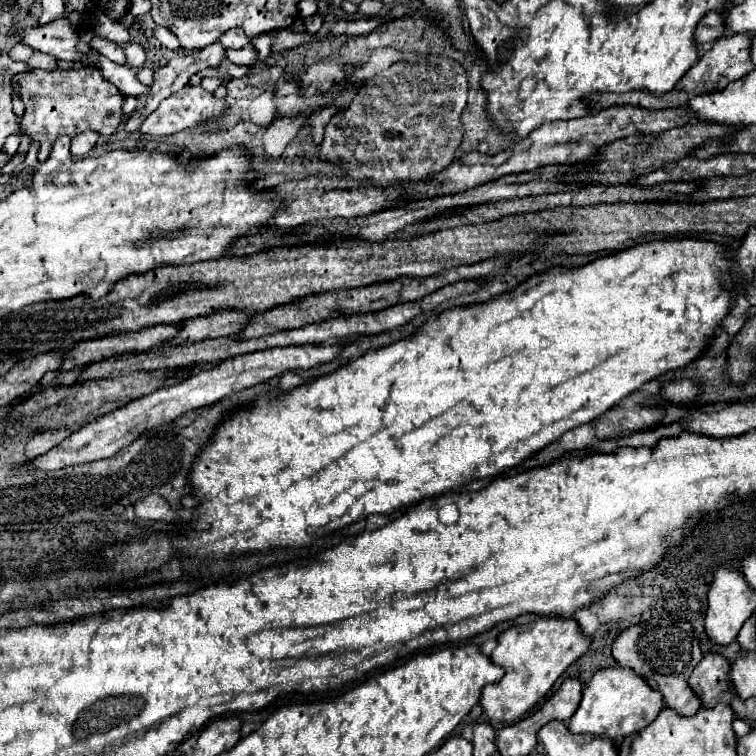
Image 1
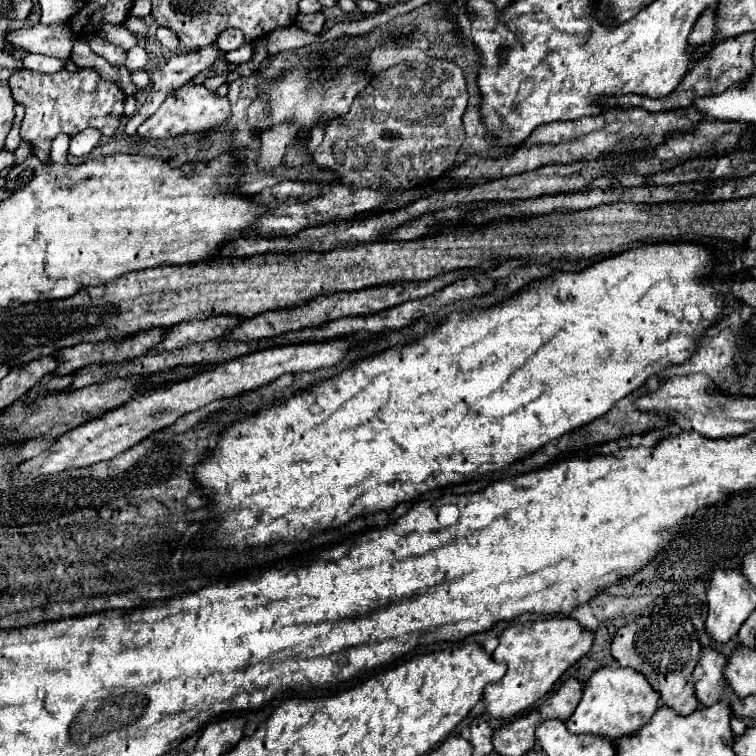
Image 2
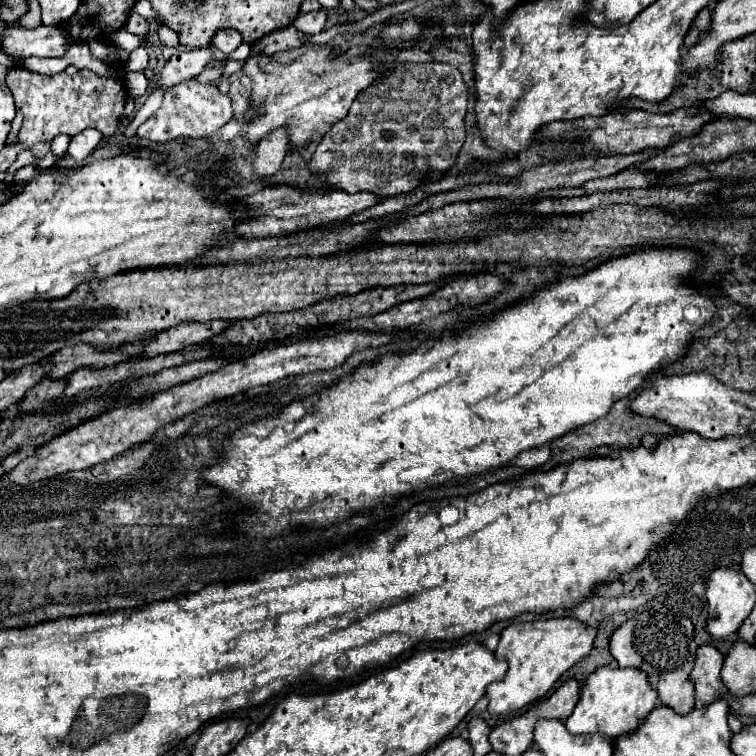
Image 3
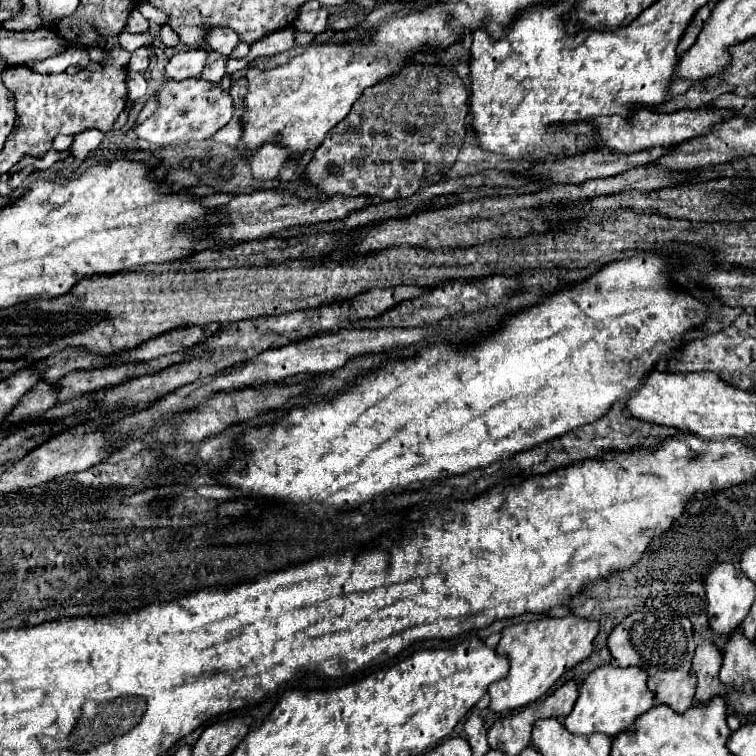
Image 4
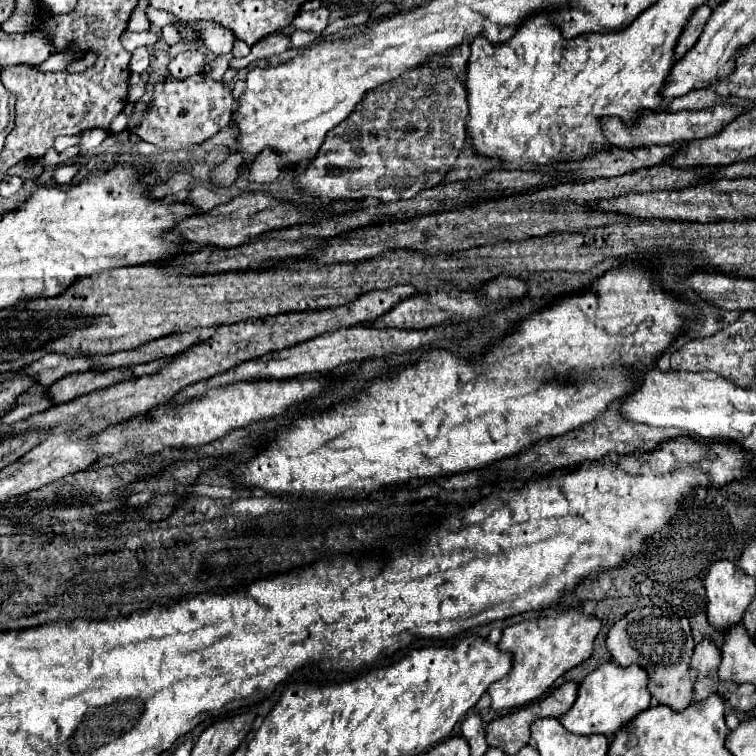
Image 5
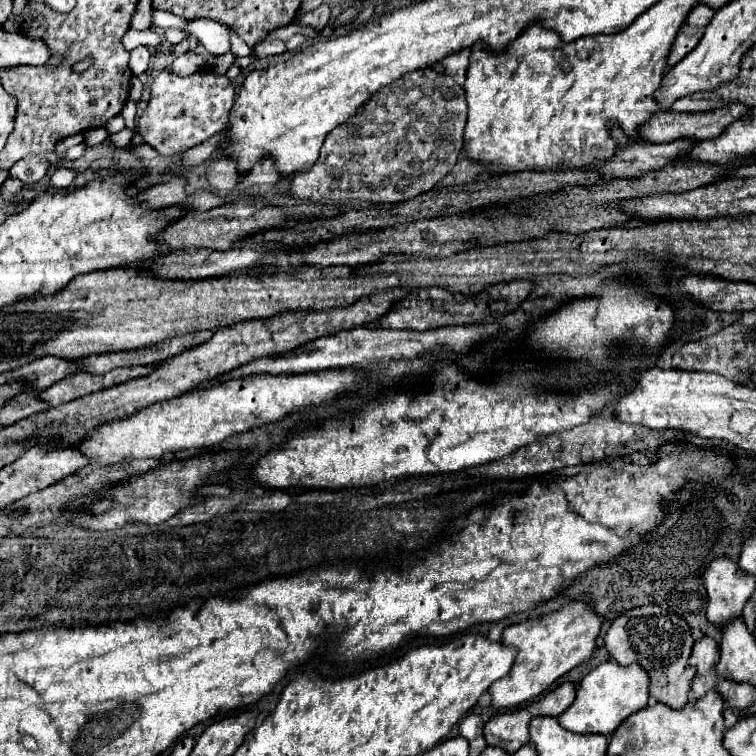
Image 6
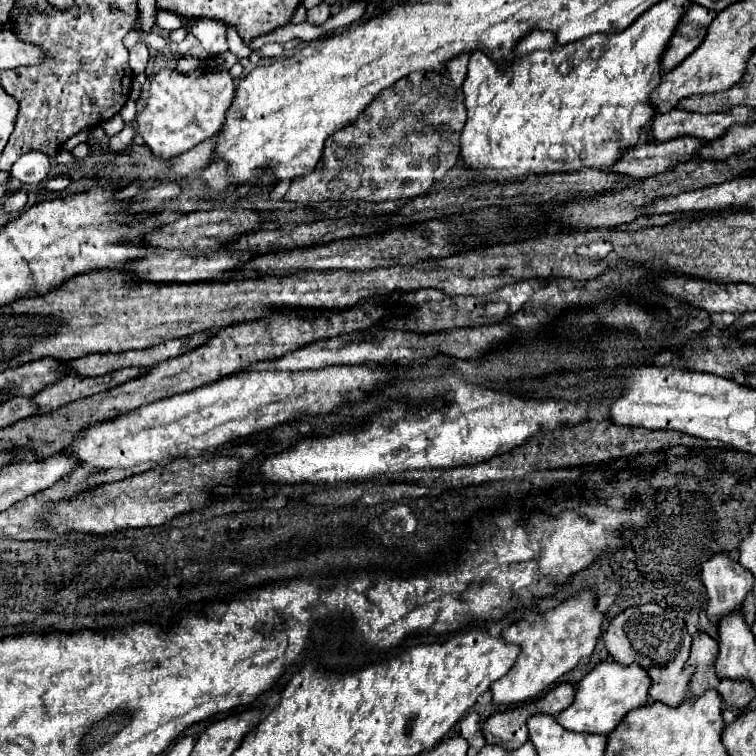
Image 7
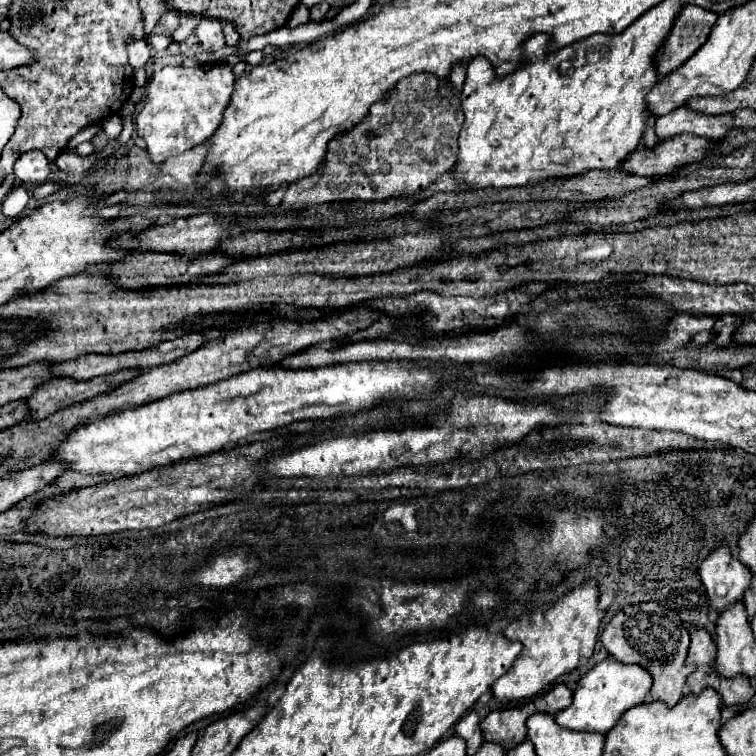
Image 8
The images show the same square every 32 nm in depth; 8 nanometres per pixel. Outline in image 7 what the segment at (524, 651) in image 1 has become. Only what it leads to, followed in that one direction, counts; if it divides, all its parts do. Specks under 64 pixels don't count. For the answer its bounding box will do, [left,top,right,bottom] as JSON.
[492,590,602,704]

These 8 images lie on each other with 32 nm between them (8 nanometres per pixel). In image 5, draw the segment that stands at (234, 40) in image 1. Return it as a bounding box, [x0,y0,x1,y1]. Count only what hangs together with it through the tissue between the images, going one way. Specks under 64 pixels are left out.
[189,20,234,54]

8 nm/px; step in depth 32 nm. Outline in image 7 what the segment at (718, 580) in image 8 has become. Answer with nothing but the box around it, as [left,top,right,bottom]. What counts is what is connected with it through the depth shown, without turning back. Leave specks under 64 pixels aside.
[700,552,754,620]

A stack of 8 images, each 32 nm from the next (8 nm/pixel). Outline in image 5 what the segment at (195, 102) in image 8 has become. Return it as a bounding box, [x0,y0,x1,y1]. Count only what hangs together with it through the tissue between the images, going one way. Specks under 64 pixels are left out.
[136,74,234,150]

